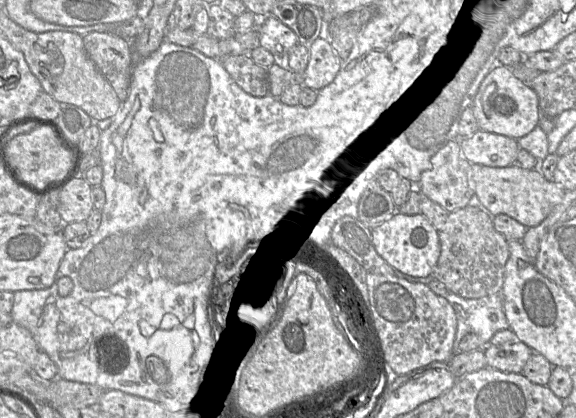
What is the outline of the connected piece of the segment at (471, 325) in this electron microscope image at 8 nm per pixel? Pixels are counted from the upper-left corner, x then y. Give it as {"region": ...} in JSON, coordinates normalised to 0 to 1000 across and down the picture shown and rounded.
{"region":[[[778,696],[771,713],[786,734],[792,754],[786,849],[795,842],[797,818],[809,799],[826,799],[833,835],[840,835],[861,794],[884,785],[870,701],[813,715]]]}

